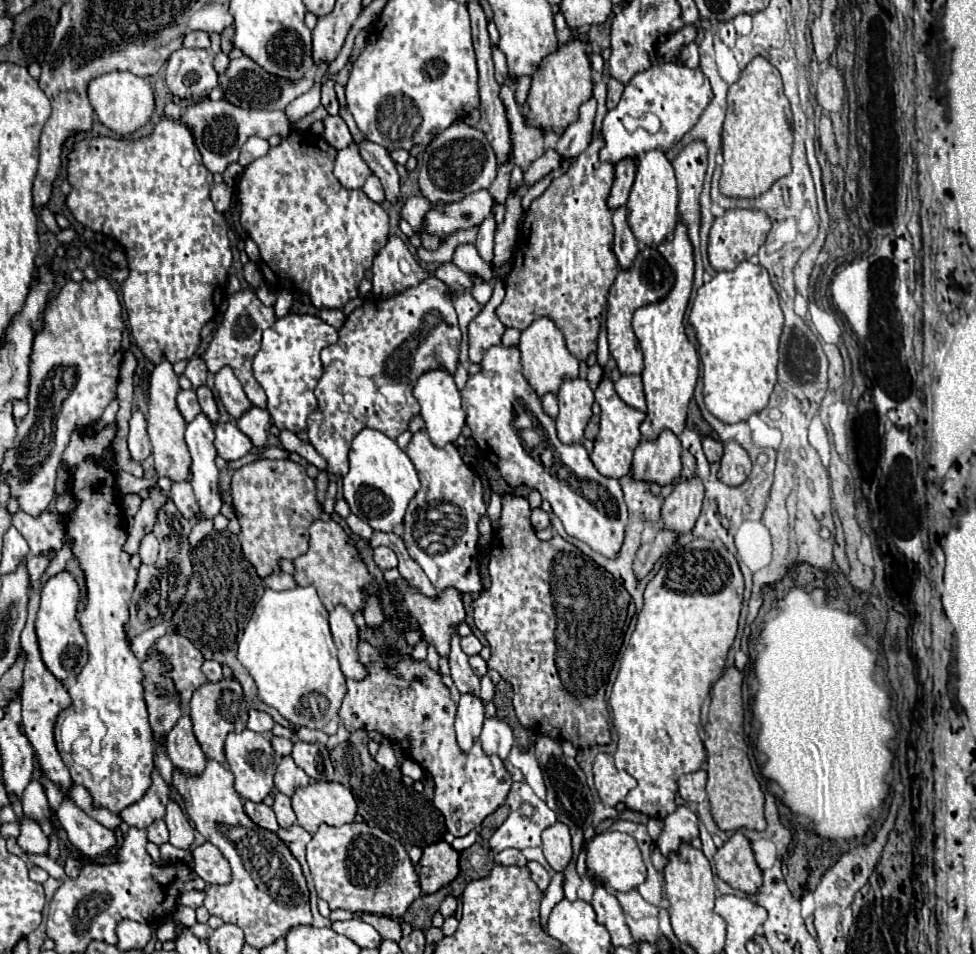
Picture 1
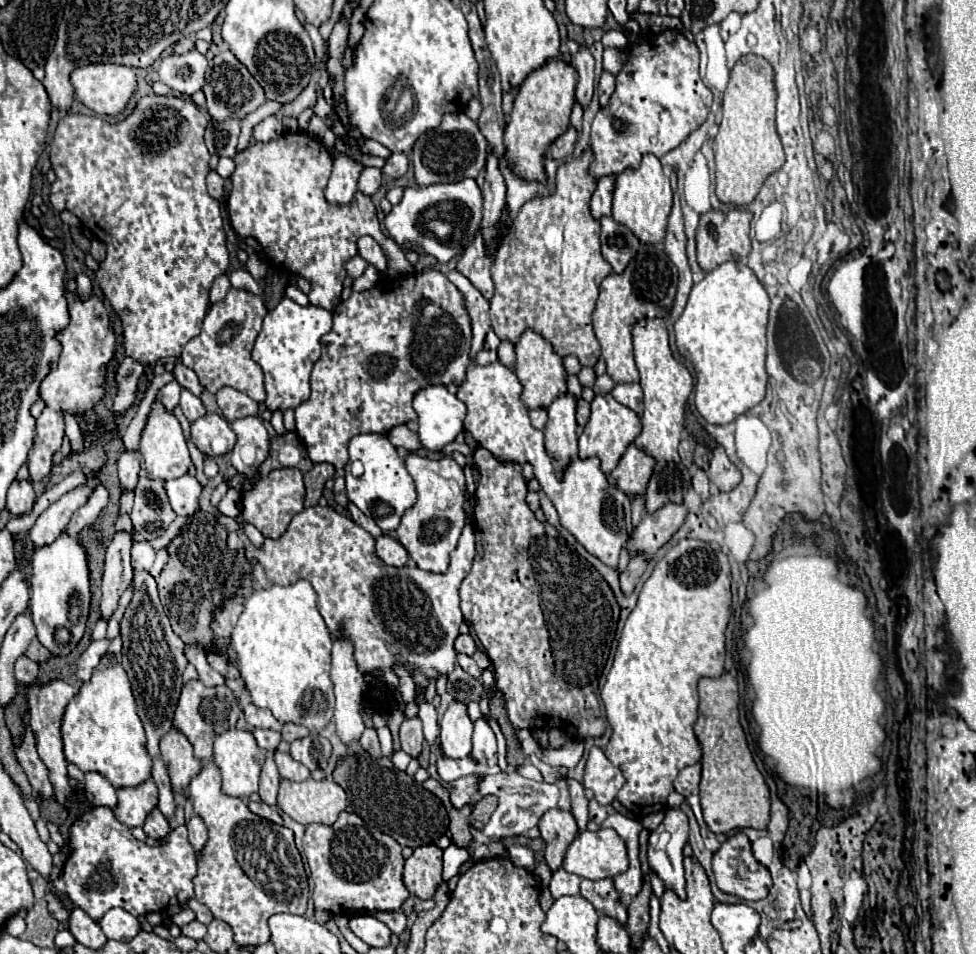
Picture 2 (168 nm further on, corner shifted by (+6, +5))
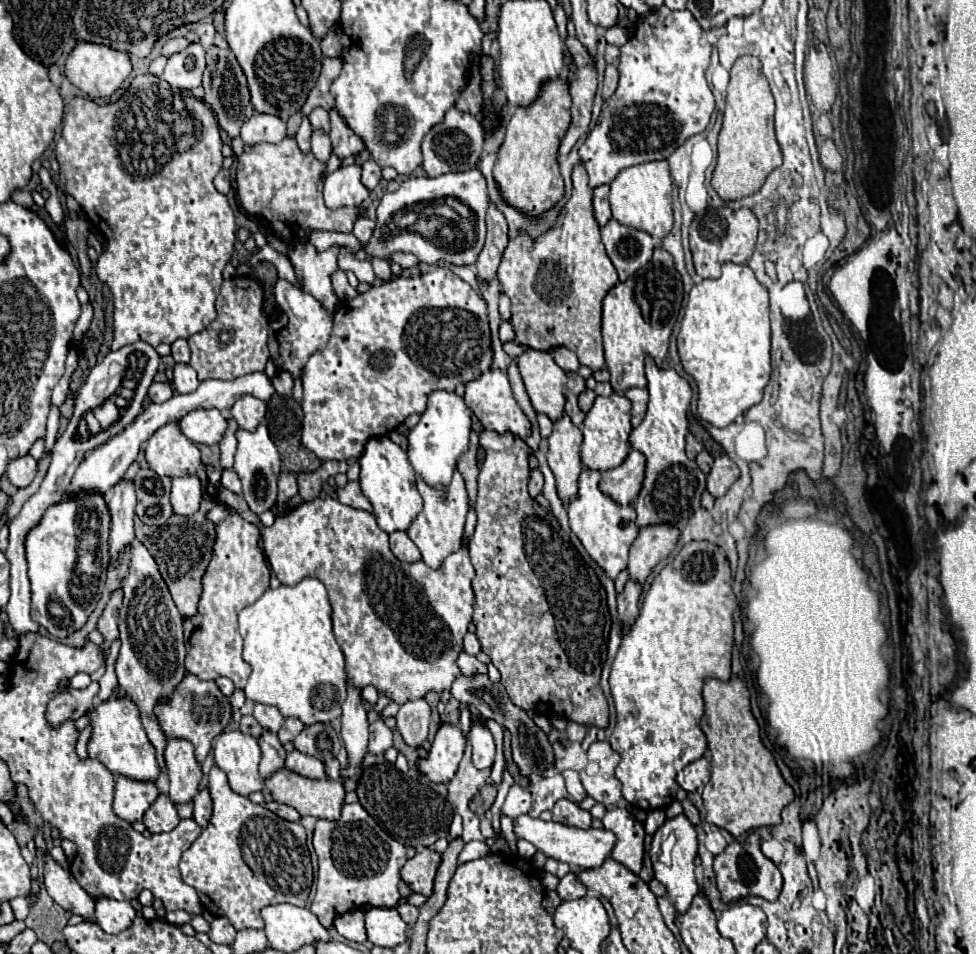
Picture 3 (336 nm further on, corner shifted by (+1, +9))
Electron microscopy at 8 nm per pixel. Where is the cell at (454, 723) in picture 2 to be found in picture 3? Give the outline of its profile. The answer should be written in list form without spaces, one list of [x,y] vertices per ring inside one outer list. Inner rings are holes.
[[[467,710],[461,712],[459,720],[455,724],[443,724],[431,744],[429,758],[419,760],[419,770],[431,780],[431,782],[443,782],[447,784],[453,774],[457,772],[457,766],[463,758],[467,736],[471,730],[471,714]]]

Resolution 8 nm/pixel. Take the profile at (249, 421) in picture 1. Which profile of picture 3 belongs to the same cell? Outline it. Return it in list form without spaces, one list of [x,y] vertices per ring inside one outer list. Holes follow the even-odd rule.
[[[259,424],[253,432],[237,428],[237,454],[235,454],[235,472],[239,474],[241,486],[243,486],[243,498],[249,504],[249,508],[259,514],[265,510],[271,510],[275,506],[277,498],[277,476],[281,470],[281,456],[269,436],[267,426]]]

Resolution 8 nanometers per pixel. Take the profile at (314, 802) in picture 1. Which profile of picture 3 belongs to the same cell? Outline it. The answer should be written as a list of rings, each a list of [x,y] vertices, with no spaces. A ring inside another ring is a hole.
[[[281,768],[279,772],[275,772],[275,776],[271,776],[271,780],[265,780],[265,786],[269,788],[275,802],[295,808],[301,816],[315,816],[315,818],[325,818],[325,820],[339,820],[339,816],[341,816],[345,788],[339,780],[329,780],[329,778],[311,780],[311,778],[291,772],[287,768]]]

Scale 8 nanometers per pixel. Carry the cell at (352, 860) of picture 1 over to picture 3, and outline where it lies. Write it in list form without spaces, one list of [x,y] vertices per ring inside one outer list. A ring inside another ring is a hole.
[[[343,804],[343,814],[335,822],[317,820],[313,848],[319,858],[319,880],[311,912],[325,928],[331,928],[335,914],[369,906],[395,908],[399,904],[397,884],[401,880],[399,870],[407,862],[407,848],[375,824],[361,804]]]

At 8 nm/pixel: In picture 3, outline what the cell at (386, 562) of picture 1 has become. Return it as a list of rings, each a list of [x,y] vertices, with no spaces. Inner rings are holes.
[[[393,532],[393,534],[389,534],[389,540],[391,540],[391,552],[401,562],[417,562],[417,560],[421,560],[419,548],[411,542],[411,538],[405,532]]]

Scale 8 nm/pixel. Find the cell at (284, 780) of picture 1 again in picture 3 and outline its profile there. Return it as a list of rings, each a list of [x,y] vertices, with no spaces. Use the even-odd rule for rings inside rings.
[[[293,750],[287,754],[287,760],[285,760],[285,768],[295,772],[295,774],[301,774],[305,778],[325,778],[325,770],[323,770],[323,762],[313,758],[313,756],[307,756],[307,754],[301,754],[299,750]]]

